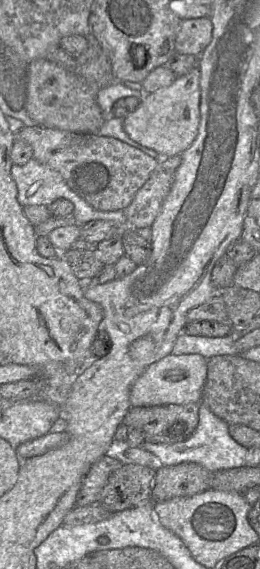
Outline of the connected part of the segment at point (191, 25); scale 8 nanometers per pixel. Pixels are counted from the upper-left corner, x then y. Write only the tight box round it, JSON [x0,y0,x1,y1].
[175,17,213,56]

